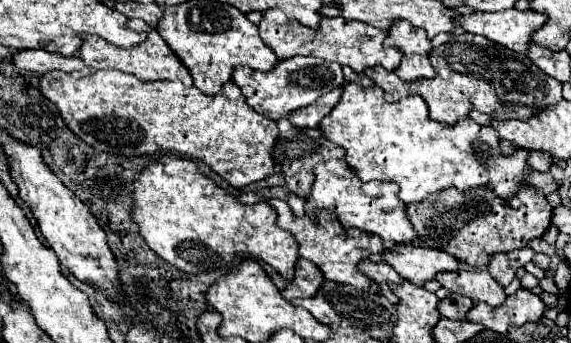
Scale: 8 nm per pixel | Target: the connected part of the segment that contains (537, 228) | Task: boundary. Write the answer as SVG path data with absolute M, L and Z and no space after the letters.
M521 184L513 198L521 200L517 208L511 206L511 200L493 196L489 188L473 188L473 192L457 192L455 188L447 188L445 192L435 192L433 196L425 198L423 204L405 204L405 214L425 246L449 252L459 262L473 268L485 268L493 254L525 248L531 240L541 238L551 226L553 208L541 190Z

